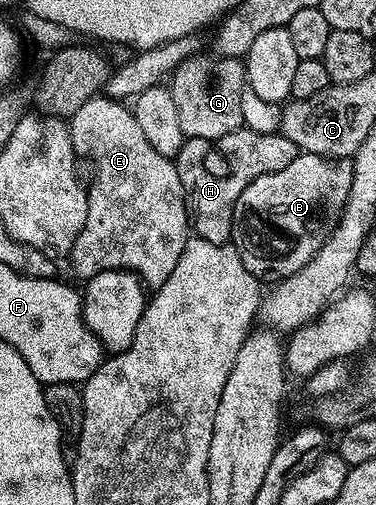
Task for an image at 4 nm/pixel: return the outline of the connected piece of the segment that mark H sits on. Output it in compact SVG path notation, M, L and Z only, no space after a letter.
M240 127L237 131L219 138L216 142L204 140L203 138L188 137L185 144L181 147L179 154L175 158L177 173L183 182L185 191L185 206L189 210L192 231L199 238L207 242L216 244L230 243L233 235L233 207L251 182L263 174L275 174L283 170L283 166L291 166L295 158L299 155L299 150L291 138L282 136L280 131L276 132L253 132L247 127Z

